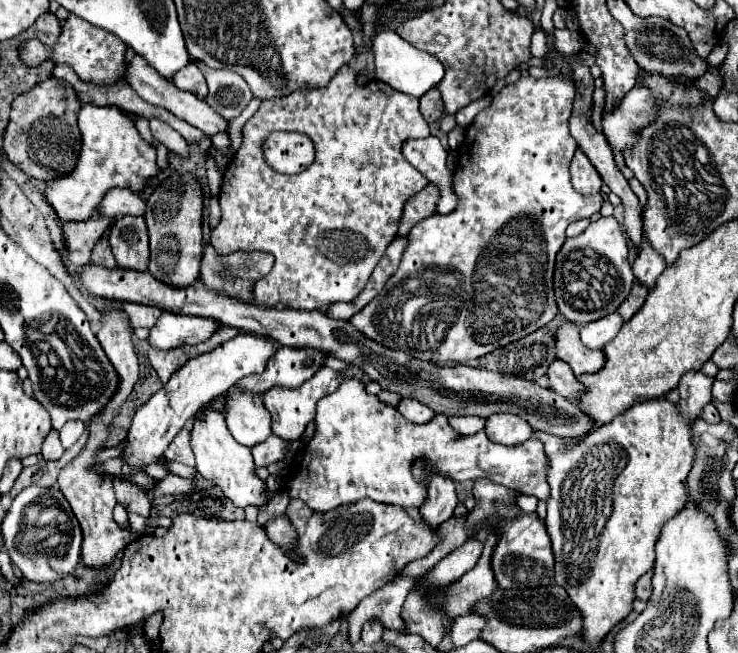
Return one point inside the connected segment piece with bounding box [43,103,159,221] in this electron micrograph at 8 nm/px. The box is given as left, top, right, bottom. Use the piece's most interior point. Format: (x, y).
(112, 154)

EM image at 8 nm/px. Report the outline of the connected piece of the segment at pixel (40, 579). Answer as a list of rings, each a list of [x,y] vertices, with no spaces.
[[[31,485],[23,489],[15,499],[7,517],[3,519],[3,547],[9,553],[13,565],[23,573],[25,579],[39,585],[51,585],[73,575],[79,563],[81,551],[81,527],[69,509],[61,491],[43,489]]]

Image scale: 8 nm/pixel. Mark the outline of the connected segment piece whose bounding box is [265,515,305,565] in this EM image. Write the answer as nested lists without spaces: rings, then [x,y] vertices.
[[[281,515],[277,519],[271,519],[265,523],[265,533],[267,537],[279,547],[285,551],[285,555],[295,561],[297,565],[301,565],[305,559],[301,553],[297,553],[297,533],[295,533],[295,527],[287,521],[287,515]]]

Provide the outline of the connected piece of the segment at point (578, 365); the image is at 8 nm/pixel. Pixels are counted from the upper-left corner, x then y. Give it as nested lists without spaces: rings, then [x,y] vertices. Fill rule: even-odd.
[[[567,323],[557,331],[555,347],[557,347],[557,359],[567,361],[577,377],[585,373],[597,373],[605,367],[605,353],[585,349],[579,341],[579,329],[575,325]]]

